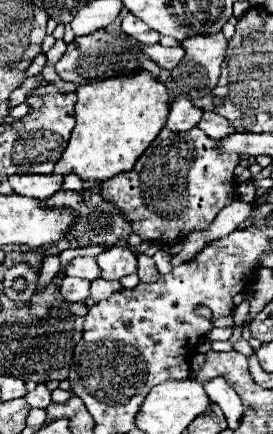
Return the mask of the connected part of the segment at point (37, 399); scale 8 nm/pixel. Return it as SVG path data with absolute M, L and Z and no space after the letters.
M38 384L36 390L26 394L26 400L34 408L46 408L50 404L50 390L46 388L46 384Z

